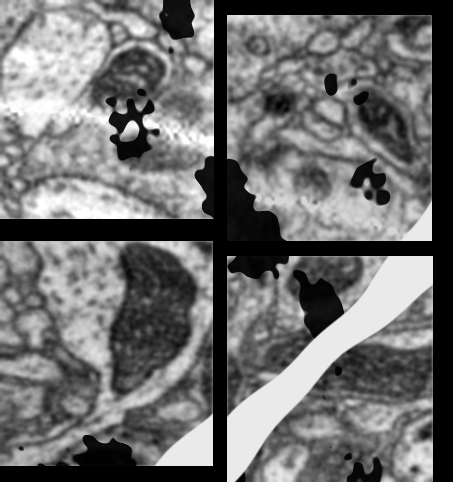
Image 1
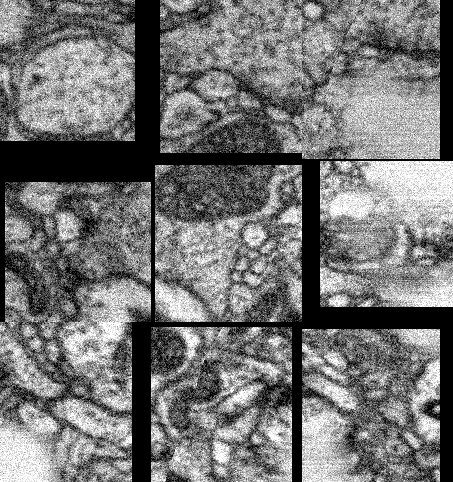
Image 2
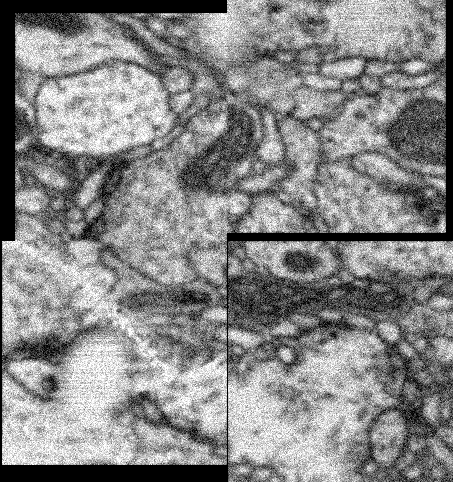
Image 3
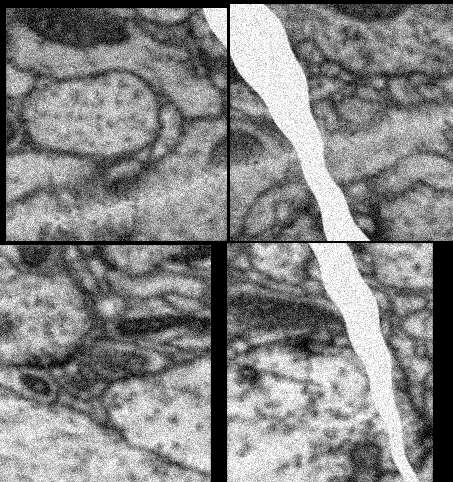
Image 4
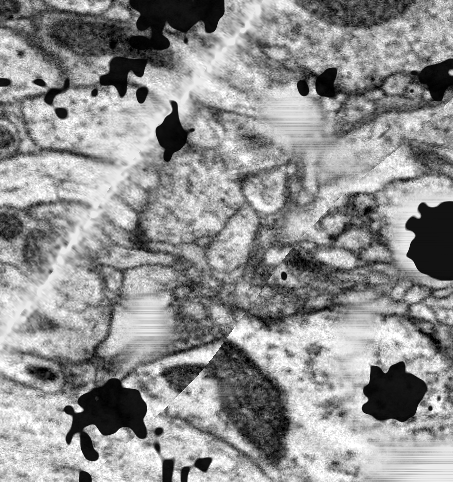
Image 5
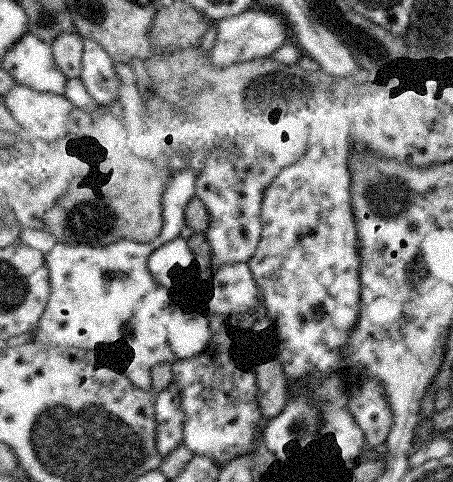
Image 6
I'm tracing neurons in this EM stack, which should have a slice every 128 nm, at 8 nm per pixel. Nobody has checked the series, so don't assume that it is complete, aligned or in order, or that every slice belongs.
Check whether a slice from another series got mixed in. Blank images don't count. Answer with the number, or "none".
6

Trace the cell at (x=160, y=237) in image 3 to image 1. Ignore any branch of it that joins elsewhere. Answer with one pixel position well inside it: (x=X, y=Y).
(x=173, y=158)

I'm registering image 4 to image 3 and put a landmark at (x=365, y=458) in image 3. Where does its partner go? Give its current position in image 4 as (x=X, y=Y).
(x=339, y=477)

